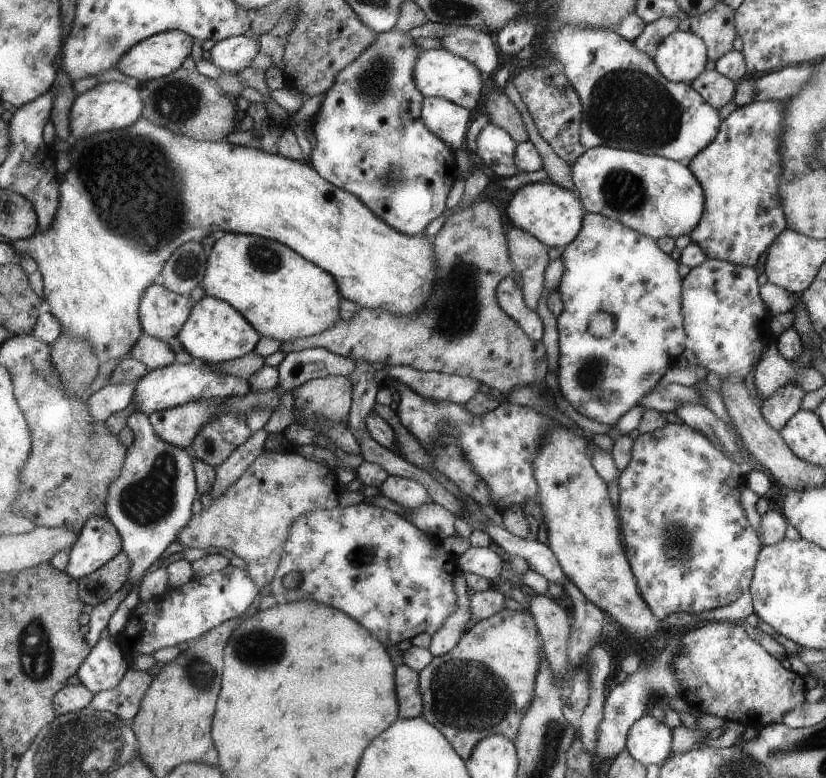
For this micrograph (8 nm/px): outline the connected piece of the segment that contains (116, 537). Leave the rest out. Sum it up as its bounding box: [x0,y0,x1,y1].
[67,515,121,579]

